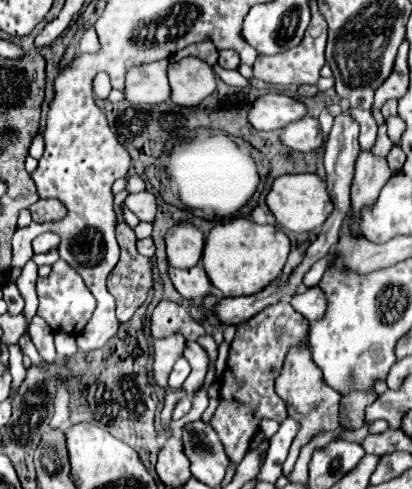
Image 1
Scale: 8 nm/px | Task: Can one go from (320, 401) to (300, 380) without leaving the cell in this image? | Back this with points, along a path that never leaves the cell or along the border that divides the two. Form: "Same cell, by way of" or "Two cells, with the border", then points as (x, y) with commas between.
Same cell, by way of (310, 389)

